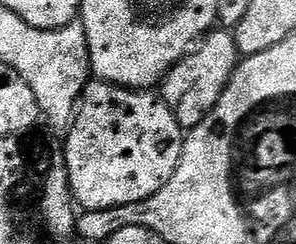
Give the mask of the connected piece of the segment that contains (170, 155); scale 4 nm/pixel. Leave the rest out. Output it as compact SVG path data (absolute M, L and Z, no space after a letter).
M91 82L87 84L85 90L82 91L82 99L78 102L78 110L74 113L74 123L70 125L66 136L66 148L64 147L64 155L66 158L66 169L68 170L68 178L70 179L70 195L76 201L79 209L87 212L107 212L110 208L129 208L139 204L147 203L152 194L156 194L166 185L172 178L172 174L176 174L176 166L182 157L182 145L184 143L184 130L176 122L176 118L170 112L165 104L154 100L150 94L141 94L136 90L115 90L111 84L101 82Z

